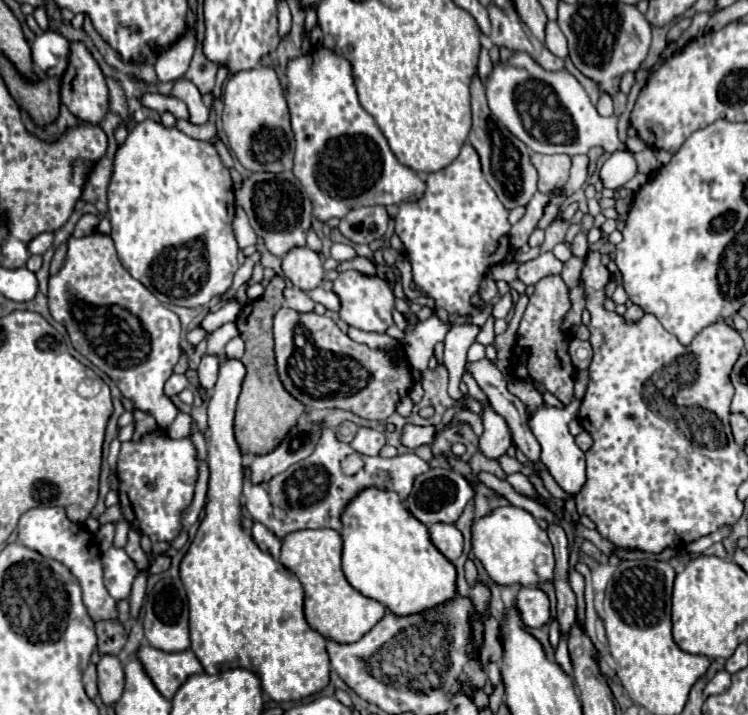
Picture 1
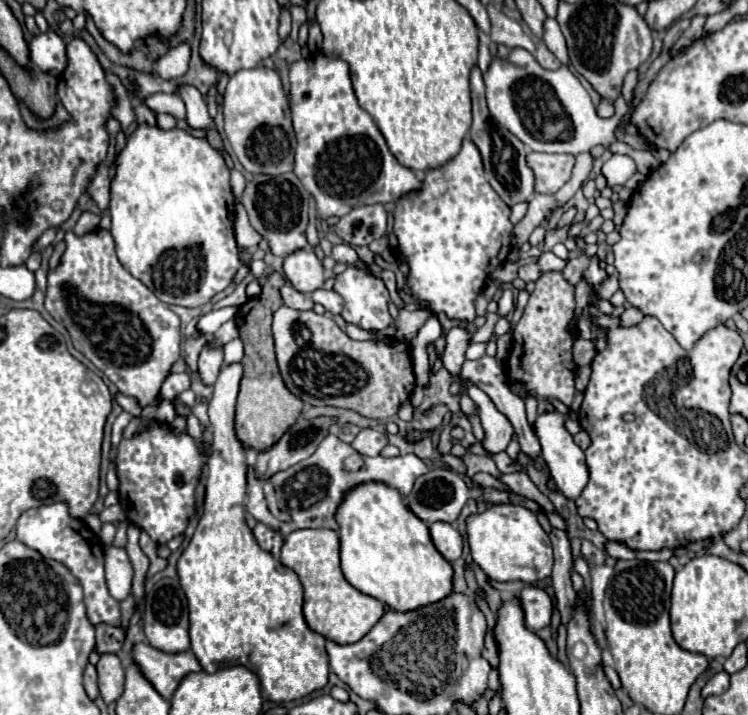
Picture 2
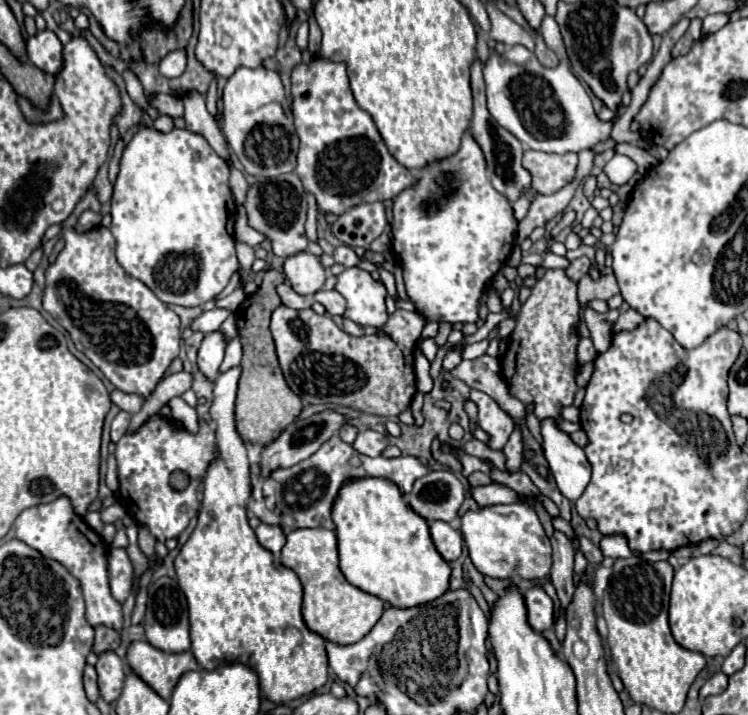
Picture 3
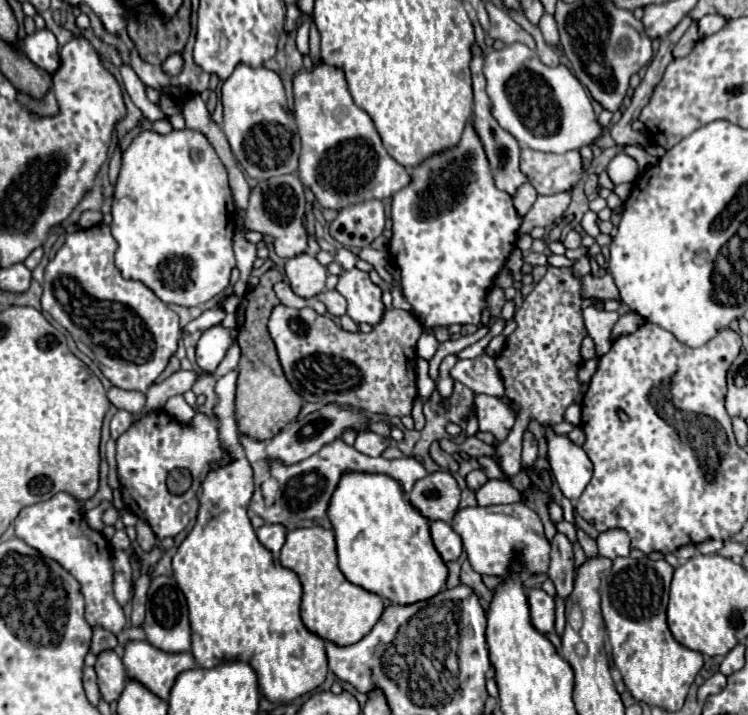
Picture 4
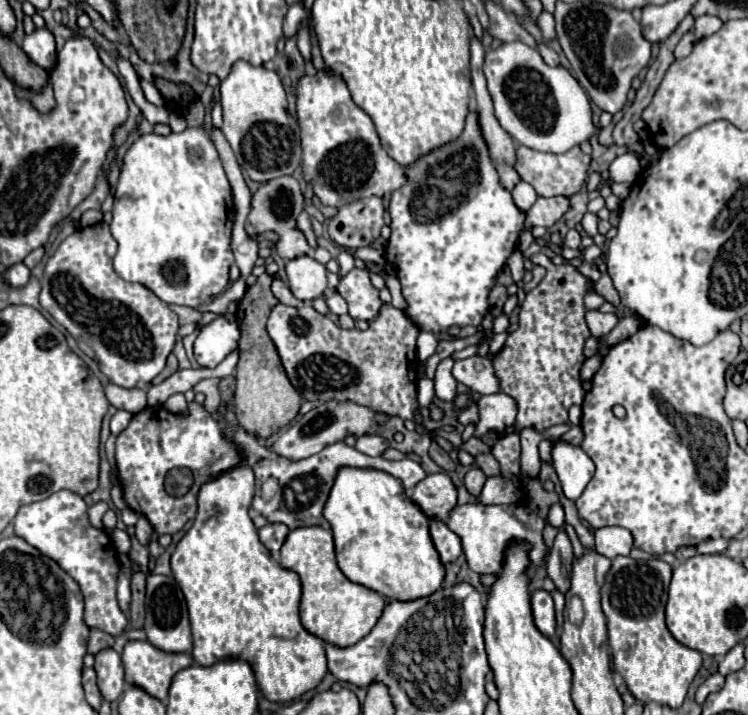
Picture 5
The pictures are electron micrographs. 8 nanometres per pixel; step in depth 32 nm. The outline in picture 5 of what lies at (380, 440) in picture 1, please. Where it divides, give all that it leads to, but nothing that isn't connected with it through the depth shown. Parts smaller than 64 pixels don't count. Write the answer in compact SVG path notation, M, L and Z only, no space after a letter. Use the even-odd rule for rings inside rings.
M364 434L356 440L356 448L362 452L362 454L368 454L368 456L382 456L382 452L388 448L388 440L378 436L378 434Z

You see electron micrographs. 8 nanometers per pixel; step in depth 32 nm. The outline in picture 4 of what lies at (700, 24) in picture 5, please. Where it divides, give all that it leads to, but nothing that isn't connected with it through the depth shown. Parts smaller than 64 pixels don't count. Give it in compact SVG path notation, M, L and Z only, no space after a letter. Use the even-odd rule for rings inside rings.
M710 14L698 20L698 28L700 28L700 36L710 36L714 32L718 32L722 26L726 24L726 18L720 14Z

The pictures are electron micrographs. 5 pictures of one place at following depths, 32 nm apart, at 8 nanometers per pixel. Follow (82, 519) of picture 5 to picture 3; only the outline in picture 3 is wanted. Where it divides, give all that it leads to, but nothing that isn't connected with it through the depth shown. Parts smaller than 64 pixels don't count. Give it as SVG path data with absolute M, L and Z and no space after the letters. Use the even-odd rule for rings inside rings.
M58 498L50 504L40 504L24 510L16 522L16 538L38 550L44 558L58 560L72 576L80 580L84 600L86 600L86 618L92 626L104 624L114 630L122 628L122 606L110 594L108 586L108 562L102 538L84 522L84 518L72 512L72 504L68 498Z

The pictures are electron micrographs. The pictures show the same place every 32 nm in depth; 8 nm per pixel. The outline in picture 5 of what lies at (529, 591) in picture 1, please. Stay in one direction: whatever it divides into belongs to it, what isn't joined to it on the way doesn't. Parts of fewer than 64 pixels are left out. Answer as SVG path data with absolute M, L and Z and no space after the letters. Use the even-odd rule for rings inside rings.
M532 590L530 604L532 604L532 616L534 616L536 628L546 636L554 636L556 634L556 620L554 620L552 596L546 590Z

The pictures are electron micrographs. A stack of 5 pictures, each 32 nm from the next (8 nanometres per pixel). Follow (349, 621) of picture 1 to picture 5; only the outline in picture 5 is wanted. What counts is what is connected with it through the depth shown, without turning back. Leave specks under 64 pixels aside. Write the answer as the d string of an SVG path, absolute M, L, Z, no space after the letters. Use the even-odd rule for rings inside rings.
M320 526L296 528L288 534L282 550L280 550L280 564L282 568L294 570L302 582L302 604L300 604L300 618L304 628L330 642L334 646L352 646L362 640L378 622L384 610L384 598L368 590L360 584L352 584L338 568L334 558L334 538L330 530Z

